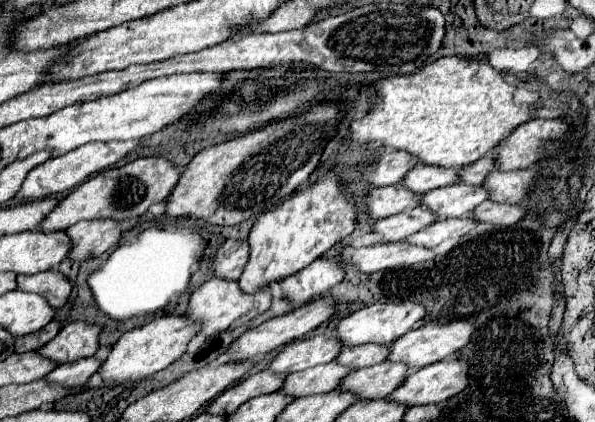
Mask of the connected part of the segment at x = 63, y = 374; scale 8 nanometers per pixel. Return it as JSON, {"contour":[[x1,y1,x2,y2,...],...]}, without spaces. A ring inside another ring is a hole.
{"contour":[[91,356,91,358,83,358,83,360,75,360,75,362,69,362,69,364,61,364,57,366,49,376,47,380,55,382,55,384,69,384,69,386,79,386,79,384,85,384,101,366,103,360,99,360,97,356]]}

